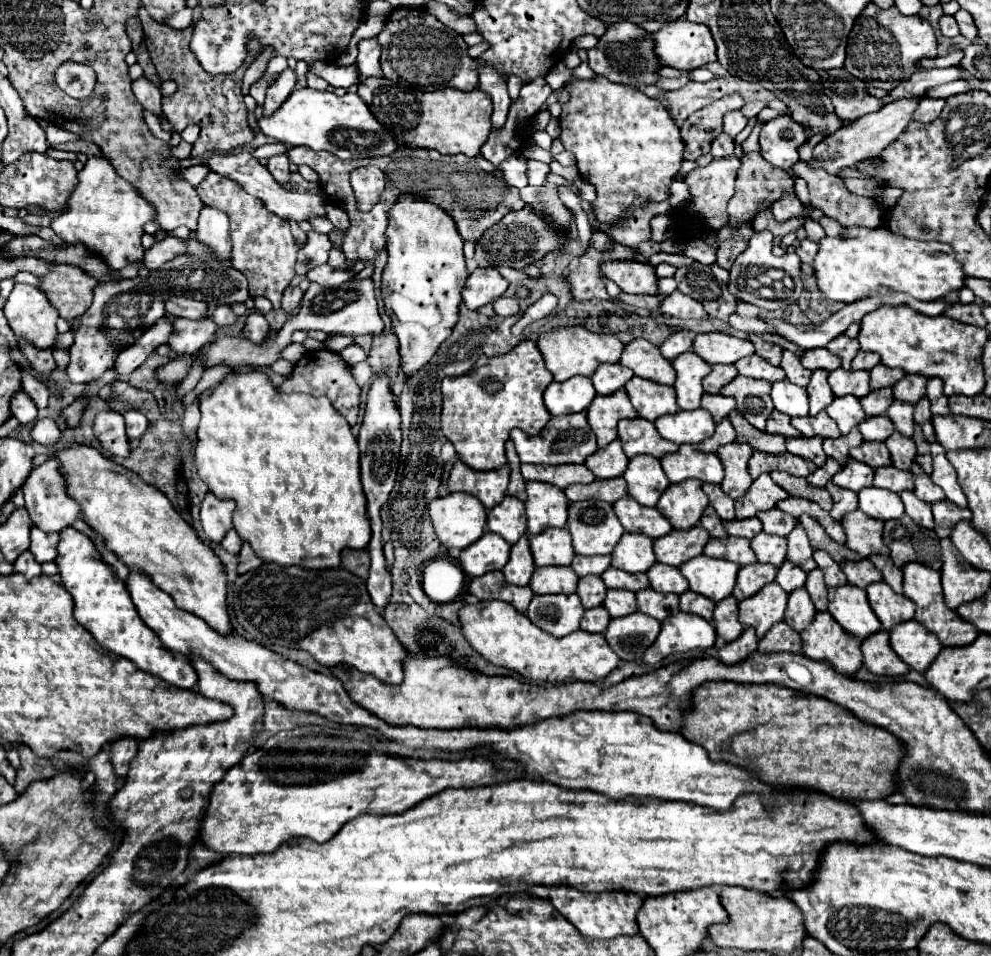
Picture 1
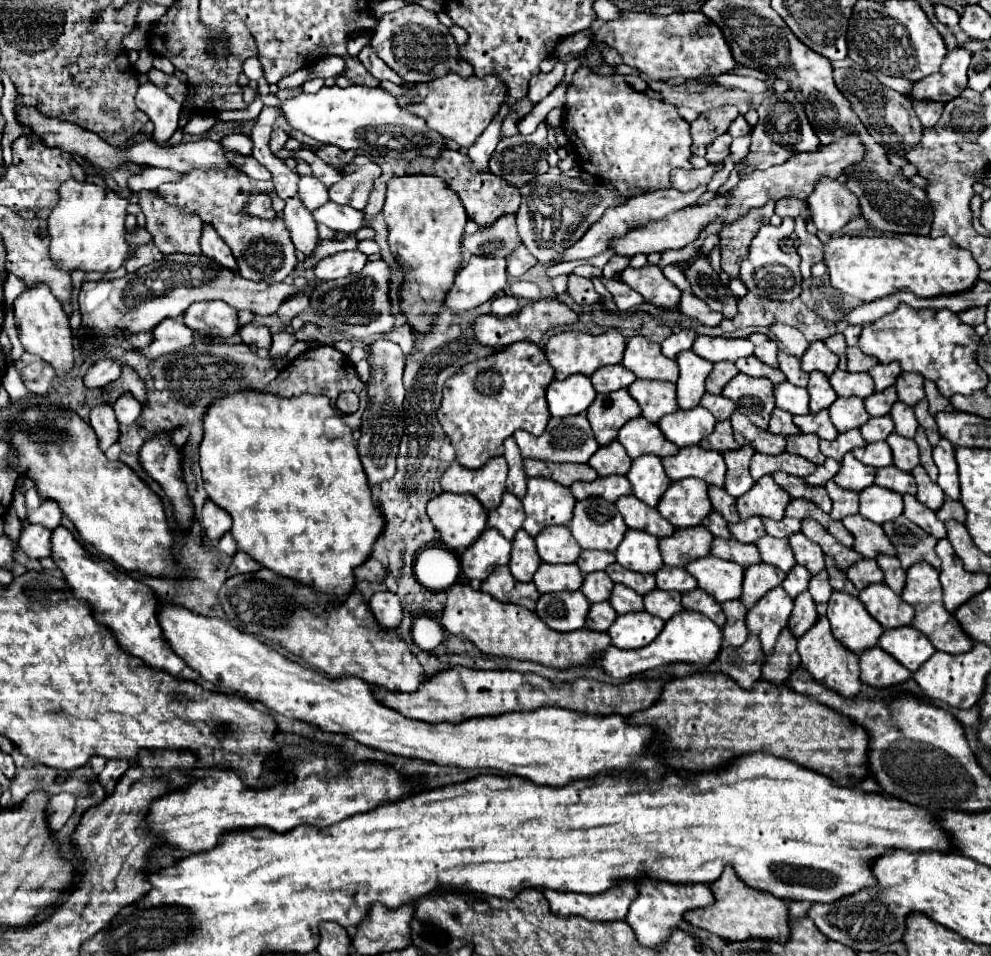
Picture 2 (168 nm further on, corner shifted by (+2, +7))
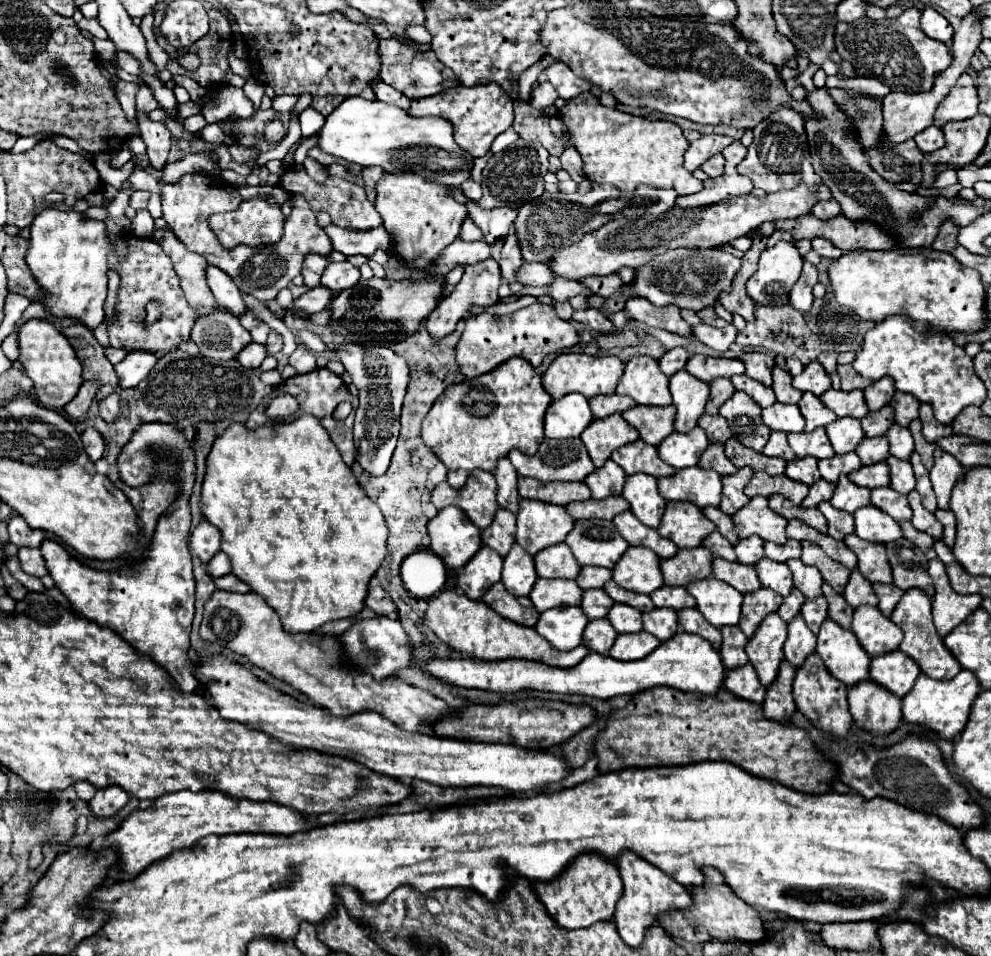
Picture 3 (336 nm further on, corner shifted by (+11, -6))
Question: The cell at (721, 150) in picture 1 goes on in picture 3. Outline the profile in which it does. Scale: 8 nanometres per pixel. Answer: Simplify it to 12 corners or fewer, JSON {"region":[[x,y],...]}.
{"region":[[718,153],[710,157],[702,171],[708,177],[724,173],[724,157]]}

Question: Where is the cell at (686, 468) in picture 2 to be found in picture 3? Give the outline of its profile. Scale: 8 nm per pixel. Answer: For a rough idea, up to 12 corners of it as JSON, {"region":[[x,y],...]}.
{"region":[[700,467],[658,479],[666,501],[718,505],[720,475]]}

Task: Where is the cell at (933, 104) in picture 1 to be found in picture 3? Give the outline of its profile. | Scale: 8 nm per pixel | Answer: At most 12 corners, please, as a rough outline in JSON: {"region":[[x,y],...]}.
{"region":[[930,125],[914,137],[922,153],[944,147],[942,129]]}

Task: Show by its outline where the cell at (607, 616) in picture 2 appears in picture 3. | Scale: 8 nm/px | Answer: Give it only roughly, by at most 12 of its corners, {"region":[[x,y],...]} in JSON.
{"region":[[608,619],[590,621],[584,645],[608,653],[618,633]]}

